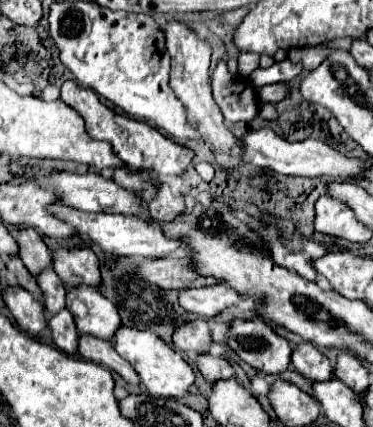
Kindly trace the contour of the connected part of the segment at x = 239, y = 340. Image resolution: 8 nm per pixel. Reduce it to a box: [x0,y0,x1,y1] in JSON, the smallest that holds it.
[229,319,293,375]

